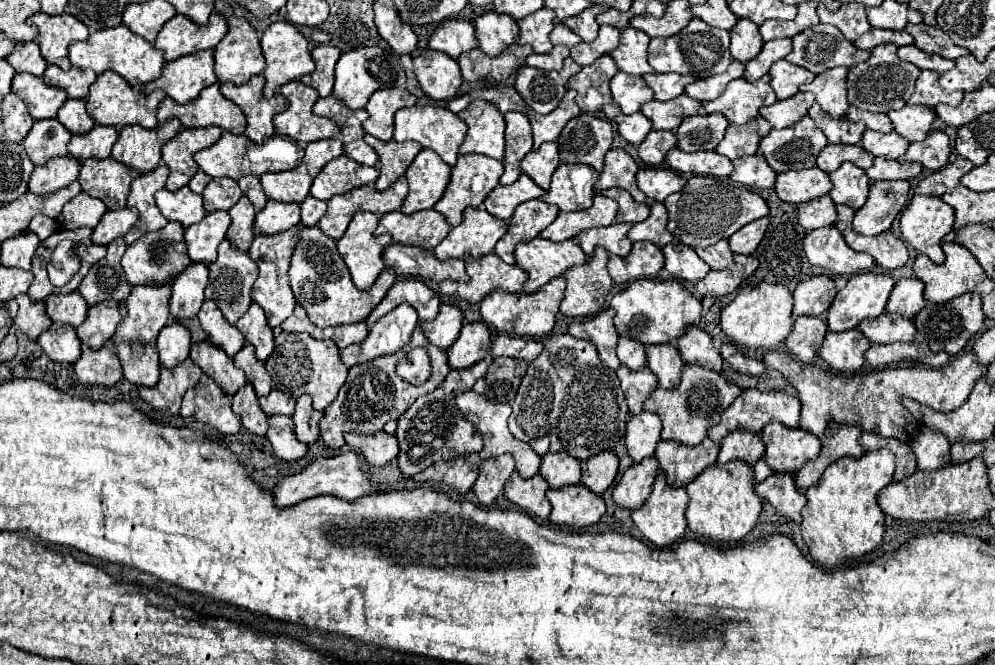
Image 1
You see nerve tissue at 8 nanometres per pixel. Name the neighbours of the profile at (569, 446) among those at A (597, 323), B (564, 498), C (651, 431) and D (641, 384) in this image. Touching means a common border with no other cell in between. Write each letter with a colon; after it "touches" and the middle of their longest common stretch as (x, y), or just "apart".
A: touches (595, 348)
B: apart
C: touches (625, 428)
D: touches (623, 392)

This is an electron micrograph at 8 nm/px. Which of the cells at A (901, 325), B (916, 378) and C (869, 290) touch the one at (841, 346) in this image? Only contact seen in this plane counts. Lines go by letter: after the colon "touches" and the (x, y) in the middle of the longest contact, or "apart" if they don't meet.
A: touches (863, 335)
B: touches (841, 372)
C: touches (842, 331)

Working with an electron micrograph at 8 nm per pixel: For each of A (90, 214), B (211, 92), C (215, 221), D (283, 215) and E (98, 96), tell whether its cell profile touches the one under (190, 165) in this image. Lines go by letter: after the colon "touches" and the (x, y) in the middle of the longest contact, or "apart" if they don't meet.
A: apart
B: touches (204, 126)
C: apart
D: apart
E: apart

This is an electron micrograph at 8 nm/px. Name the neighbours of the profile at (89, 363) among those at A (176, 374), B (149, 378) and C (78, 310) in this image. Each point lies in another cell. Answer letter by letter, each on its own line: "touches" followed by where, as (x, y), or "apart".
A: apart
B: touches (119, 360)
C: apart

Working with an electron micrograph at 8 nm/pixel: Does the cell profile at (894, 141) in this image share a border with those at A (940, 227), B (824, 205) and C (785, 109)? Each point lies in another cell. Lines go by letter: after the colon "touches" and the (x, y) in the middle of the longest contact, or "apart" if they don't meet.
A: apart
B: apart
C: apart

